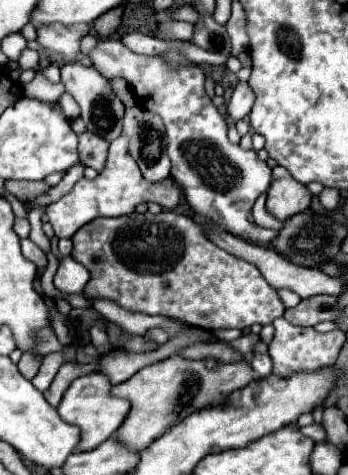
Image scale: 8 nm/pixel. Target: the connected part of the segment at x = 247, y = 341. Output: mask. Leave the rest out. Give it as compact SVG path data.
M250 334L250 336L240 336L240 338L234 340L234 342L228 342L228 346L234 348L236 352L240 352L242 356L250 356L250 354L252 354L252 346L254 346L256 342L260 342L260 338L258 338L256 334Z

